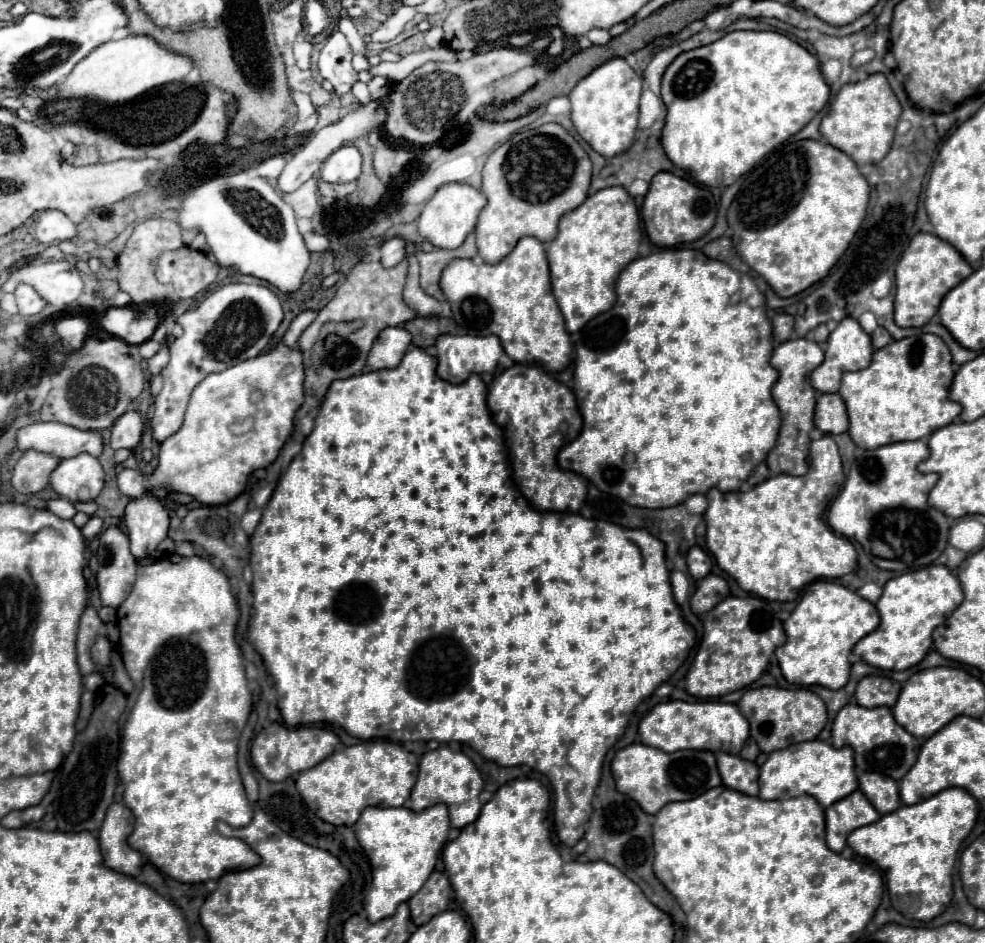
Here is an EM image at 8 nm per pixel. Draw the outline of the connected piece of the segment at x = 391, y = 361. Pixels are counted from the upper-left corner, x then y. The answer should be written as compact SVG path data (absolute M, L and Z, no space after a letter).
M385 328L377 340L373 342L373 348L367 358L367 366L371 370L383 370L383 368L395 368L399 366L401 358L411 346L411 334L405 328Z

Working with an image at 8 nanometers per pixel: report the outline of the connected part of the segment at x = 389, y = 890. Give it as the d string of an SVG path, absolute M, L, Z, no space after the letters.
M369 806L355 824L355 834L372 868L372 884L365 896L364 910L369 922L379 922L395 914L401 902L407 902L413 894L417 894L435 870L437 858L449 834L447 806L431 806L423 812Z

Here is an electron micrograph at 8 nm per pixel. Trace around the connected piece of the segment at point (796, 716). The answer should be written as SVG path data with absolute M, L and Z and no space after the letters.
M763 686L763 688L747 690L737 702L737 706L751 724L751 738L765 754L771 754L779 748L783 750L793 742L797 744L797 742L815 740L827 722L825 702L807 690L785 690L785 688Z

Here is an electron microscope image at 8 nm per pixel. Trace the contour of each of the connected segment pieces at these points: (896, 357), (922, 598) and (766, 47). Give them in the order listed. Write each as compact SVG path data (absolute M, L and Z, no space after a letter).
M935 334L909 336L875 350L873 362L865 370L847 372L843 374L843 380L841 380L839 396L845 400L845 406L847 406L851 440L863 450L873 450L893 442L923 440L937 428L951 424L961 412L961 406L949 400L949 386L953 382L953 374L955 372L953 372L949 348Z
M927 566L891 578L877 602L881 624L855 644L853 654L881 670L907 670L925 658L933 644L933 630L943 624L961 602L963 592L959 580L945 566Z
M729 32L723 38L719 38L713 44L701 46L697 50L691 52L683 52L679 54L665 70L663 80L661 80L661 98L667 106L667 118L665 118L665 126L663 126L663 134L661 134L661 144L665 148L667 158L681 170L689 172L699 184L705 186L731 186L733 182L737 182L737 178L745 172L749 172L765 154L769 154L773 148L777 148L779 144L783 144L787 138L791 138L793 134L797 134L827 102L829 102L829 86L823 80L821 72L819 72L819 64L817 60L797 42L789 40L787 36L779 34L779 32Z

